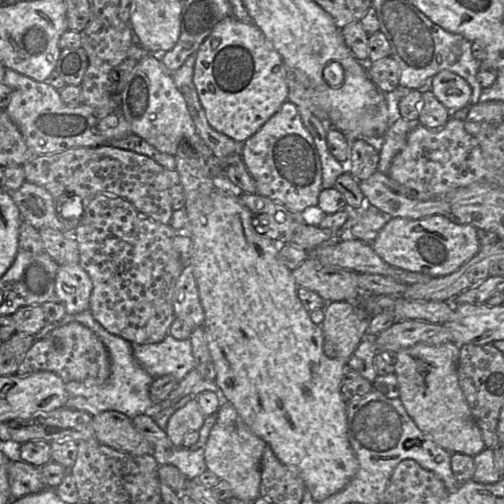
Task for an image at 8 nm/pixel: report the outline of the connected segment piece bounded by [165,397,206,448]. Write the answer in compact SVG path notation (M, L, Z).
M197 397L191 399L185 406L178 409L169 418L165 432L171 440L173 447L182 447L182 441L189 431L199 431L205 416L200 410Z

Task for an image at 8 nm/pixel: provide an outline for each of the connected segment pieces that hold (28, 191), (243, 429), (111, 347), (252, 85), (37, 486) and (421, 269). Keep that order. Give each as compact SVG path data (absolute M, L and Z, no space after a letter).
M25 181L19 189L9 193L22 220L30 223L38 231L52 228L61 231L66 236L75 234L76 226L79 223L78 218L63 218L57 212L51 194L45 188Z
M223 400L216 416L216 422L205 444L207 470L214 473L219 480L229 483L232 497L255 502L260 497L261 460L267 444L250 431L231 403Z
M90 310L78 314L65 316L57 321L60 326L70 322L78 322L89 328L105 345L110 358L111 373L109 378L102 384L96 384L95 379L88 378L84 381L70 381L65 383L67 401L65 407L82 410L95 416L104 411L118 411L130 419L141 414L152 414L154 403L152 402L149 389L154 378L141 367L133 355L131 342L107 332L92 316Z
M233 16L220 21L200 45L193 83L211 127L238 143L244 143L254 135L288 98L286 65L280 54L256 25L242 23Z
M11 460L8 466L11 498L17 499L46 488L40 467L22 460Z
M434 215L420 220L391 218L372 243L372 249L393 268L437 278L455 272L475 256L481 247L477 228L456 224L445 216Z

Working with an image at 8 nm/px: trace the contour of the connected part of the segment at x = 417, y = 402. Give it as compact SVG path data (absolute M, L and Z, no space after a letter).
M453 342L440 346L419 343L396 352L394 374L399 384L399 399L417 427L442 448L453 453L462 453L474 457L485 449L486 446L481 430L473 418L458 382L459 357L460 347Z

